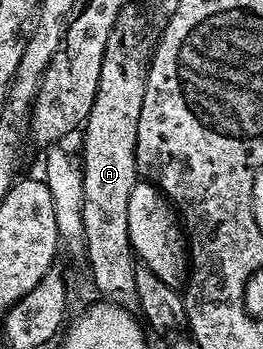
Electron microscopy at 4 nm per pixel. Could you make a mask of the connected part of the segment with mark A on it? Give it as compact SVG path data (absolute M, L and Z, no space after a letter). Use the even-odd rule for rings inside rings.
M127 118L127 122L86 122L82 127L83 154L83 223L85 224L85 263L91 269L91 282L100 290L102 297L109 302L118 302L126 310L138 311L137 280L135 267L137 255L131 248L127 208L129 192L133 192L137 175L135 173L135 145L137 144L137 120Z

